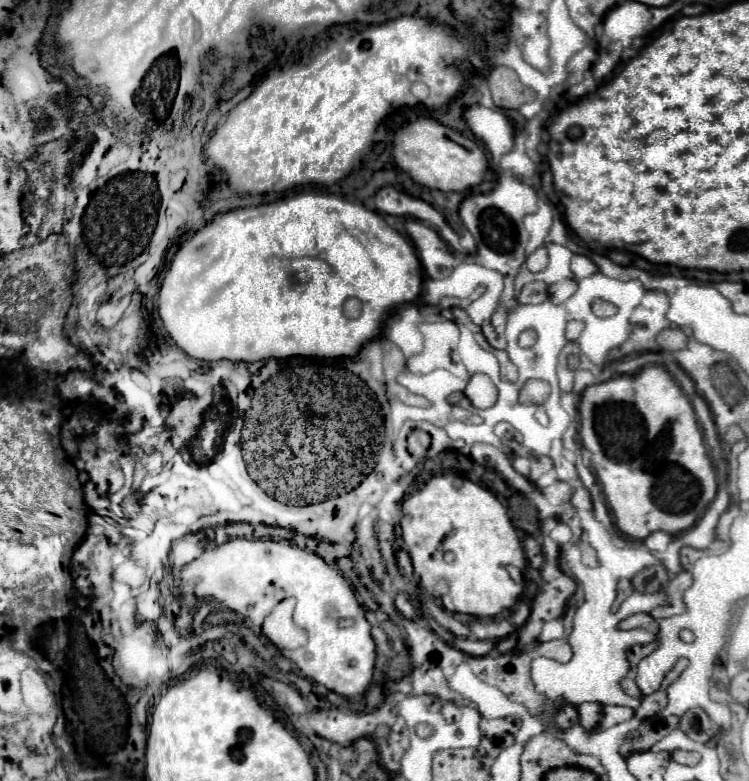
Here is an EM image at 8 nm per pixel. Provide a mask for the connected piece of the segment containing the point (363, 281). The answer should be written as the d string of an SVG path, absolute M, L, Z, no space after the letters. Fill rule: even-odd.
M300 193L288 199L280 199L274 203L258 205L258 207L244 207L234 209L222 215L216 215L204 229L196 231L188 241L182 243L178 253L174 255L170 269L164 277L160 299L158 299L158 311L160 319L164 321L166 331L174 339L178 347L182 347L190 357L204 359L204 361L218 361L218 359L230 359L230 361L260 361L260 359L286 359L294 355L302 357L354 357L360 347L374 339L380 331L380 323L386 311L390 311L396 305L410 303L418 297L422 289L422 265L416 255L416 249L412 247L410 239L406 239L402 233L392 229L384 217L376 211L366 209L362 203L350 203L342 199L340 195L332 193ZM348 301L358 301L356 311L348 311Z

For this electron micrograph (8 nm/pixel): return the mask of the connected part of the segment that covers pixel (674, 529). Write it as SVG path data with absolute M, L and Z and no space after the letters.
M650 365L650 367L644 367L642 373L638 373L638 375L620 375L620 377L612 377L608 381L604 381L604 383L596 383L596 385L586 387L586 391L582 393L582 401L580 401L580 441L592 453L592 461L596 463L594 465L596 467L596 475L598 475L598 479L602 483L606 501L610 503L610 509L612 509L612 513L616 517L618 529L622 533L626 533L628 537L632 537L632 539L646 539L654 531L678 533L678 531L684 531L684 529L692 527L694 521L704 515L702 511L706 511L708 503L716 495L716 487L718 487L716 485L716 473L714 473L712 461L710 461L710 457L706 453L704 437L702 437L702 431L698 427L692 403L688 401L688 397L682 393L680 385L672 379L672 375L662 365Z

